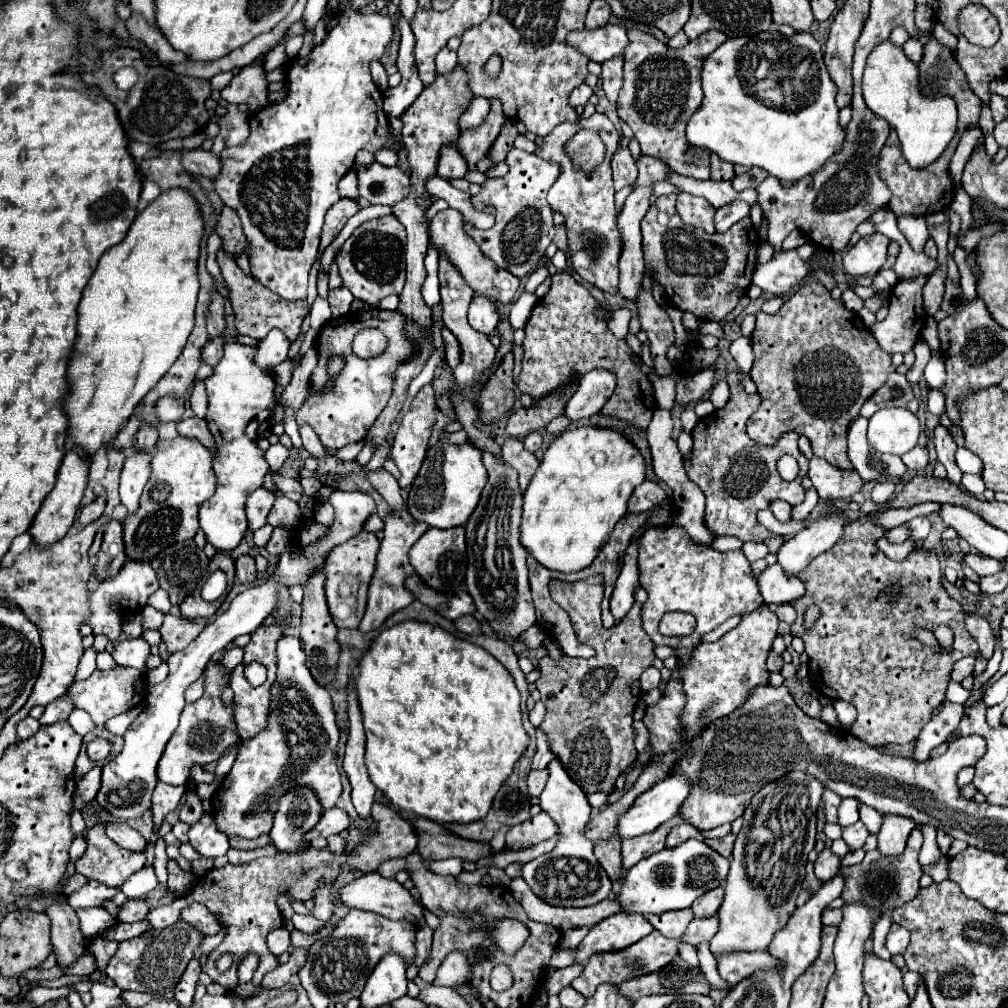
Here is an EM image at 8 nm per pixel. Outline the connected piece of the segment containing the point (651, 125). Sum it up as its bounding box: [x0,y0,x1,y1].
[616,30,728,180]

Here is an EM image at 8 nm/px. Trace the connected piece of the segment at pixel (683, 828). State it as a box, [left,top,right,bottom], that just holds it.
[666,824,704,848]

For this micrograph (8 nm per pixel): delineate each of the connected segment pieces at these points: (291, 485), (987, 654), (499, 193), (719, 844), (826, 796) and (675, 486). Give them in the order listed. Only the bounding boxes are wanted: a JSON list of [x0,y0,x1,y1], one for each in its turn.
[[270,470,303,494],[966,612,994,660],[466,148,558,278],[704,834,736,858],[822,788,842,822],[648,409,714,546]]

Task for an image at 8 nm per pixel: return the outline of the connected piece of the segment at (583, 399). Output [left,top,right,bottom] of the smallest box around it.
[564,368,616,420]

